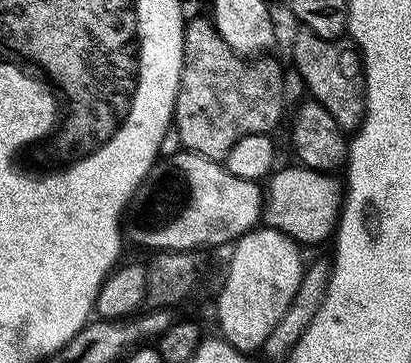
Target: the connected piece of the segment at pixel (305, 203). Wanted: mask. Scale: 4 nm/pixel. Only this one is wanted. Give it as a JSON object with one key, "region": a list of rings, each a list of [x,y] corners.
{"region":[[[292,163],[286,169],[278,168],[268,178],[267,192],[263,197],[263,221],[266,226],[277,229],[287,234],[302,246],[317,245],[334,236],[337,221],[341,218],[341,207],[343,204],[343,181],[333,173],[320,173],[314,169],[308,169],[300,163]]]}

